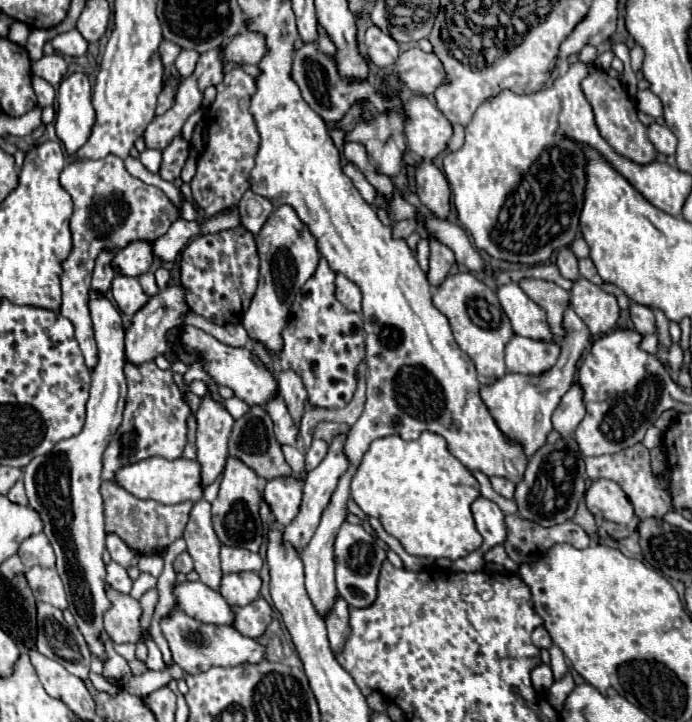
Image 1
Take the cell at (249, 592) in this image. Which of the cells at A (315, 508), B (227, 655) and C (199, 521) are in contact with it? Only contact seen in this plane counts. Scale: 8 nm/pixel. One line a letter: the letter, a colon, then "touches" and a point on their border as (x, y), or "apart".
A: apart
B: apart
C: touches (220, 583)

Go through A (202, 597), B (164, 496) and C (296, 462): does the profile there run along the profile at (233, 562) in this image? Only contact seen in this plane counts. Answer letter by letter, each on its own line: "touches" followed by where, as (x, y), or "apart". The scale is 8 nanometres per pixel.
A: apart
B: apart
C: apart

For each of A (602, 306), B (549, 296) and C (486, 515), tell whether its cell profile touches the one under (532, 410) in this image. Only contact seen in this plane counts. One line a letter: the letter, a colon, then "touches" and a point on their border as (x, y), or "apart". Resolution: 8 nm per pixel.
A: touches (582, 321)
B: touches (563, 323)
C: apart

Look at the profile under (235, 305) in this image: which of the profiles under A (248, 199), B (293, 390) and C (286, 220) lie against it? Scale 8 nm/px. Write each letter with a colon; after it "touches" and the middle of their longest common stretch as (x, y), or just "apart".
A: touches (246, 230)
B: apart
C: touches (257, 278)

